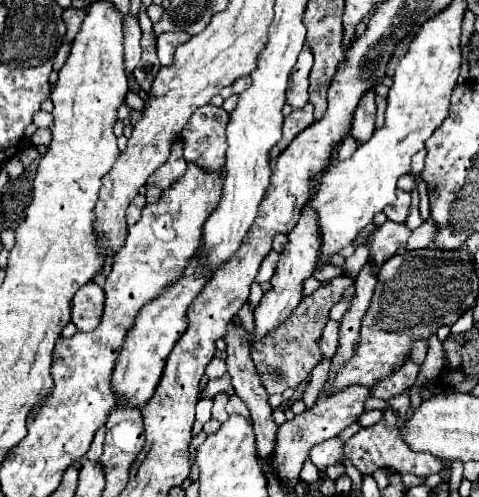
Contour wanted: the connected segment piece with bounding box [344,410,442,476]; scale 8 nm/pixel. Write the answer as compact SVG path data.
M386 410L384 418L380 422L376 422L374 426L368 426L368 428L360 428L346 442L344 456L350 458L362 474L372 474L378 468L390 468L400 474L408 472L408 474L416 474L416 476L430 476L430 474L440 472L442 462L438 458L432 458L432 454L428 454L428 452L412 452L404 442L400 442L396 424L398 424L398 420L392 414L392 410Z

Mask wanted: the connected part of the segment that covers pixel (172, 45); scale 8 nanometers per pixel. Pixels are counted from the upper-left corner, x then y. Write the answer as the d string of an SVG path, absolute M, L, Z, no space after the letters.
M166 32L166 34L160 34L158 36L158 44L156 44L160 64L162 66L172 66L176 48L180 44L184 44L186 40L190 40L190 34L186 34L186 32Z

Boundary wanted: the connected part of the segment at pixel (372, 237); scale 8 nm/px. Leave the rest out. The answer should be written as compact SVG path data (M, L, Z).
M386 220L384 224L374 226L372 222L360 232L360 238L352 244L370 246L370 260L376 268L380 268L388 258L402 250L404 242L408 240L408 234L410 230L404 224L394 224L392 220Z

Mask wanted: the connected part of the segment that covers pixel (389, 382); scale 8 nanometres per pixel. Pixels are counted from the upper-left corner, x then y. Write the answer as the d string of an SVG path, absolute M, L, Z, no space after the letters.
M406 358L404 366L400 370L396 370L396 374L392 374L392 378L384 378L384 382L378 382L378 386L372 386L372 396L380 398L380 400L388 400L396 394L402 394L406 390L410 390L416 382L418 376L418 364L412 358Z

